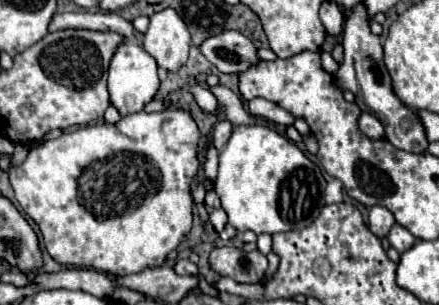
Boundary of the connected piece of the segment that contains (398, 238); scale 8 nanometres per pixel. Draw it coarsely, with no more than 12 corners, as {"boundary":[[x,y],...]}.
{"boundary":[[393,224],[387,238],[397,252],[415,244],[415,236]]}

